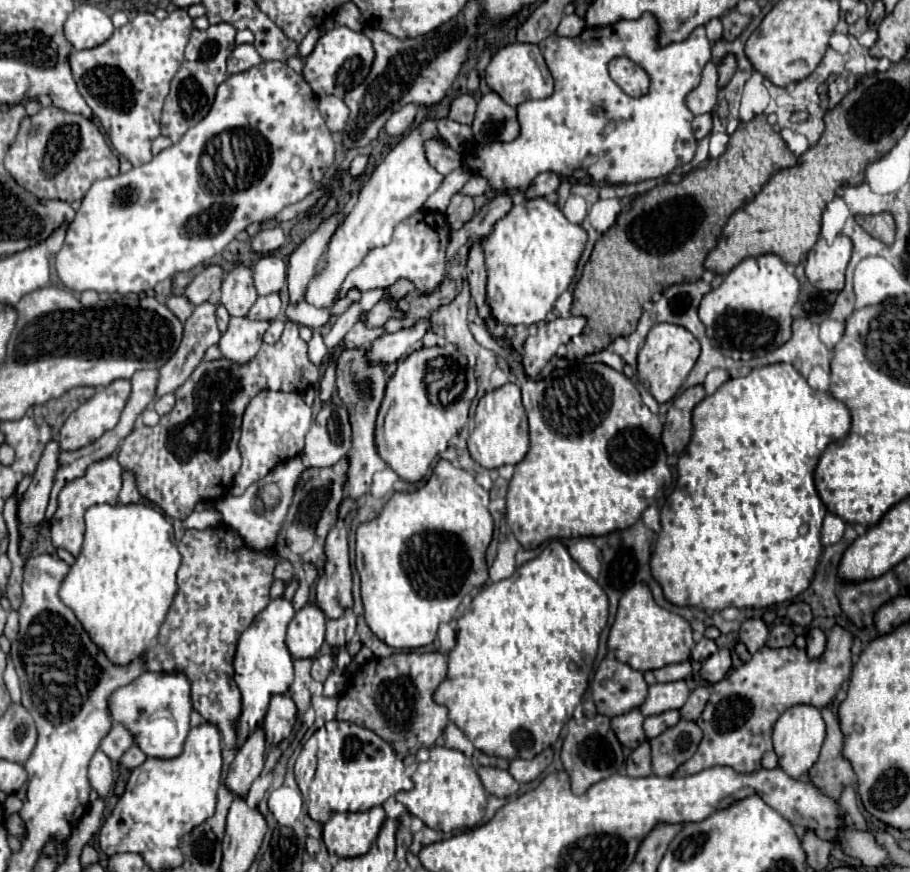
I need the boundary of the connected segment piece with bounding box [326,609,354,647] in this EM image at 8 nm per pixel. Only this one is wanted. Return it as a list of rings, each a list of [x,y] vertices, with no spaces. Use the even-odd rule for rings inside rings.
[[[346,609],[346,613],[336,619],[336,621],[328,621],[326,625],[326,641],[334,647],[342,647],[346,645],[346,619],[354,617],[354,613],[350,609]]]

